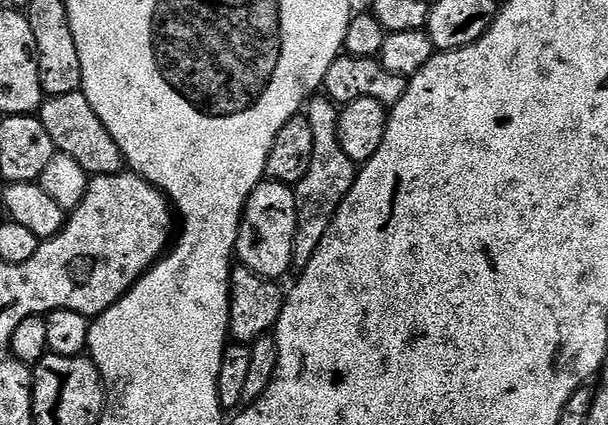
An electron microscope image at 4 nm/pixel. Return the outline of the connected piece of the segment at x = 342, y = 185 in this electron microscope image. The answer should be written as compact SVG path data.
M316 97L307 104L306 114L310 121L310 129L314 135L314 157L310 161L310 169L306 169L306 177L295 184L296 192L296 240L292 254L293 268L302 269L314 257L322 237L330 229L333 217L338 213L342 201L350 193L358 174L357 164L342 153L342 145L338 145L338 121L340 111L337 104L327 97Z

